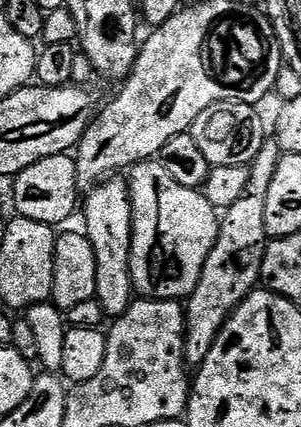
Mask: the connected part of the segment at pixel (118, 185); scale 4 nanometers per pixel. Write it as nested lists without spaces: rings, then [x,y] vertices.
[[[116,175],[111,179],[105,179],[94,188],[87,190],[85,199],[82,201],[82,213],[84,209],[83,232],[88,242],[94,247],[94,259],[96,260],[96,296],[95,300],[109,318],[121,317],[129,309],[134,300],[134,286],[132,284],[132,190],[129,182],[124,181],[123,176]]]

